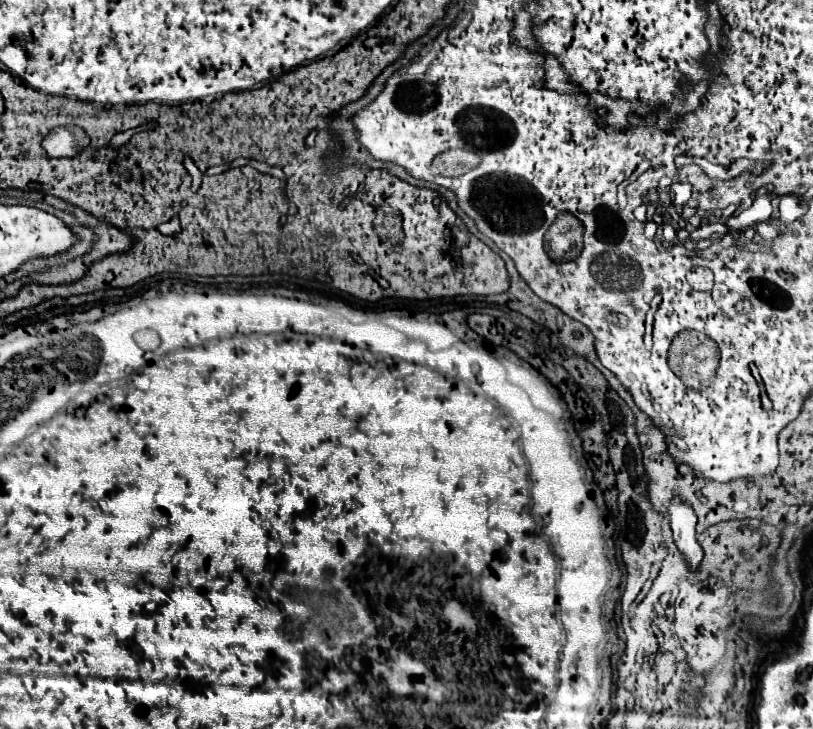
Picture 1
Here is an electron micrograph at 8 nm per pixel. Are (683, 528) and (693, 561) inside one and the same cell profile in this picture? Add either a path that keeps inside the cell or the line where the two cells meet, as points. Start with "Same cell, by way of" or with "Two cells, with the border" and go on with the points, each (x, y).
Same cell, by way of (689, 545)

